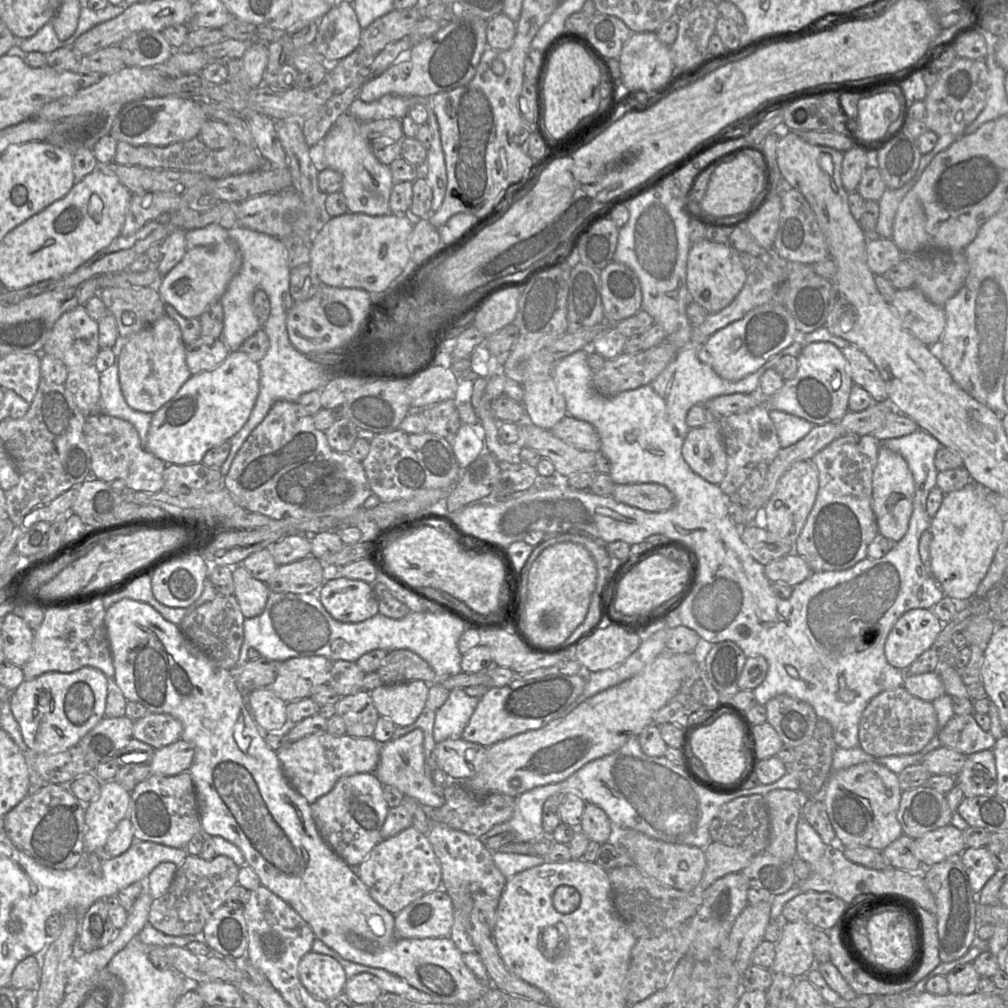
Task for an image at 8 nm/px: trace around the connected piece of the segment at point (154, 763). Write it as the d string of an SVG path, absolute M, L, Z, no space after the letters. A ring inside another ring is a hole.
M179 739L155 751L149 761L151 774L174 776L188 771L195 755L194 745Z

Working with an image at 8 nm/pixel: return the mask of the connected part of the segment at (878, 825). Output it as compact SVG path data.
M864 762L832 771L822 793L822 800L843 848L870 847L884 850L901 837L903 831L897 818L901 794L898 775L881 764Z

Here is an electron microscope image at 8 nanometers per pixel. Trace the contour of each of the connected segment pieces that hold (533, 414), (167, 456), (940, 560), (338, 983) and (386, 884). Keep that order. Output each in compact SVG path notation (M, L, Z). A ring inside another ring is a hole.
M550 375L523 386L523 406L530 421L537 427L551 430L566 415L566 402L557 391Z
M240 350L230 352L217 368L191 375L176 395L153 414L146 449L166 464L201 463L208 450L229 441L244 426L259 388L259 364Z
M970 482L966 487L945 494L939 510L930 521L930 574L938 582L945 596L958 604L971 601L986 576L1002 538L1004 520L986 499L991 490Z
M310 951L300 960L298 971L302 985L316 999L328 1003L344 992L347 976L331 956Z
M413 825L395 836L381 840L359 865L358 877L371 897L393 915L422 897L441 888L441 867L427 836Z

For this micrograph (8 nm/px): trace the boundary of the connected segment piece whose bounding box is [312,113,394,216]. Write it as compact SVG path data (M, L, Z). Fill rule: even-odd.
M348 113L340 116L322 141L322 149L313 157L314 166L320 171L324 167L331 168L342 175L340 192L344 195L348 211L365 213L370 216L386 215L390 212L389 198L394 184L389 166L382 164L372 153L370 140L361 134L361 122Z

